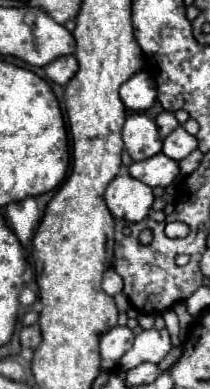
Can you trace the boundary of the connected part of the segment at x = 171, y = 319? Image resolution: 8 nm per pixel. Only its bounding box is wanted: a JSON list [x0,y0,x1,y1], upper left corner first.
[162,308,180,346]

